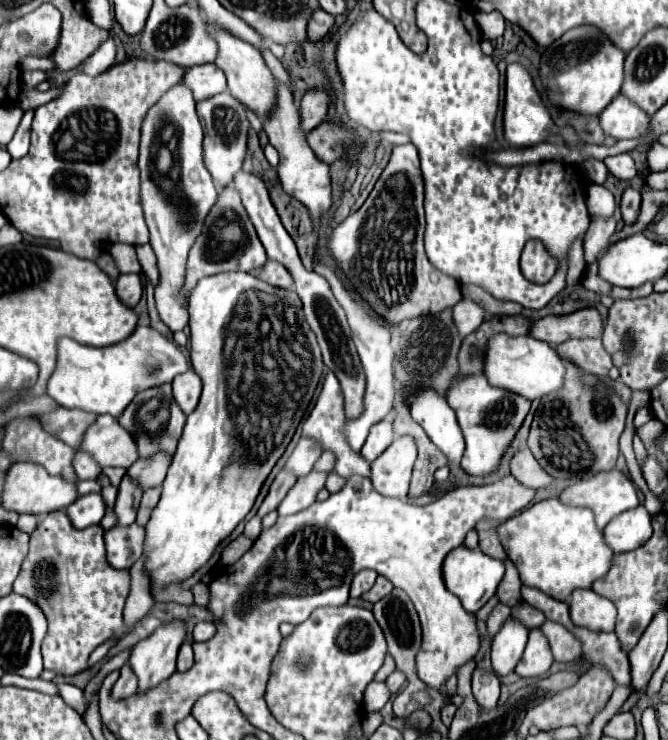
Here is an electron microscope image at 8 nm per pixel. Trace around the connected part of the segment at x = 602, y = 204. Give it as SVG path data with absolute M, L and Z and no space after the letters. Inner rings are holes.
M590 185L586 205L588 205L590 215L612 217L614 211L616 211L616 199L614 199L614 195L606 187L602 187L602 185Z

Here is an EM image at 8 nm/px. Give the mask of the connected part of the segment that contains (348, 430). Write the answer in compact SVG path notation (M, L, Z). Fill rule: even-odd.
M314 261L314 271L320 273L322 277L328 279L338 303L344 307L346 315L348 315L348 323L350 323L350 329L352 329L352 339L356 343L356 349L358 349L358 355L362 359L362 367L364 367L364 373L366 373L366 393L364 393L364 411L356 417L356 419L346 419L344 421L344 437L348 441L348 445L358 453L368 437L368 431L372 425L380 423L388 411L392 409L392 403L394 403L394 395L396 395L396 389L394 389L394 375L392 375L392 361L394 361L394 351L390 347L390 327L384 319L380 319L366 303L362 301L354 301L350 297L350 293L344 289L342 281L336 277L336 273L324 265L320 265L318 261Z

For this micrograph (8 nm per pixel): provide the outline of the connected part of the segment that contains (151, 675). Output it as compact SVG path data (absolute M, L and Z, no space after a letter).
M180 621L158 627L148 639L140 641L130 655L128 665L138 677L138 691L146 693L160 685L176 671L176 655L184 641L184 625Z

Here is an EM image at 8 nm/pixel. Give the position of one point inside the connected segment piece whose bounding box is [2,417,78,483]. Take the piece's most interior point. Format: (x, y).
(23, 438)

